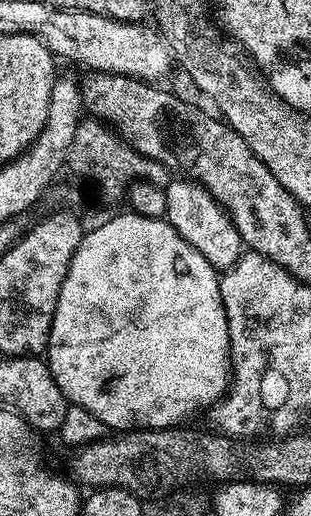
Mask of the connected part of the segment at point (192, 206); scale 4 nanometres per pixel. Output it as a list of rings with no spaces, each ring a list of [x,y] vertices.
[[[189,180],[171,181],[165,192],[168,196],[165,221],[179,236],[188,240],[188,244],[192,244],[192,248],[196,248],[196,252],[200,252],[200,256],[204,256],[215,271],[231,270],[244,253],[244,243],[222,205],[203,186]]]

